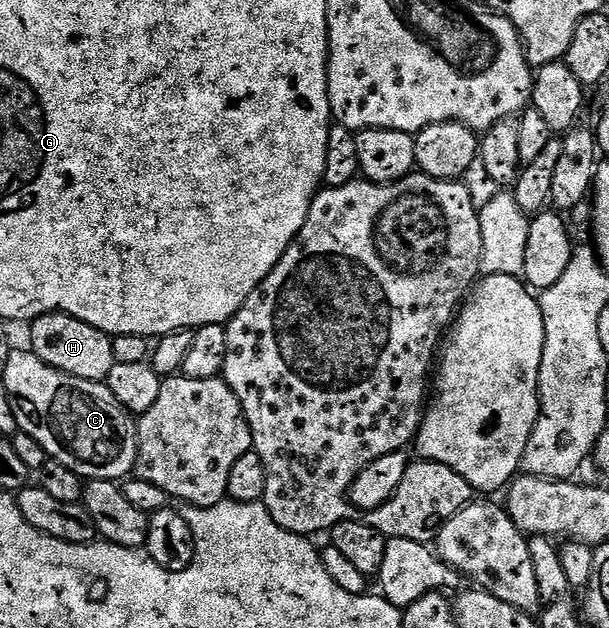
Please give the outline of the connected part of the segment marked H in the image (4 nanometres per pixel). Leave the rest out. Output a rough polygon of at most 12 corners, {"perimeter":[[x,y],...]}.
{"perimeter":[[65,312],[31,321],[31,351],[74,378],[107,381],[112,337]]}

